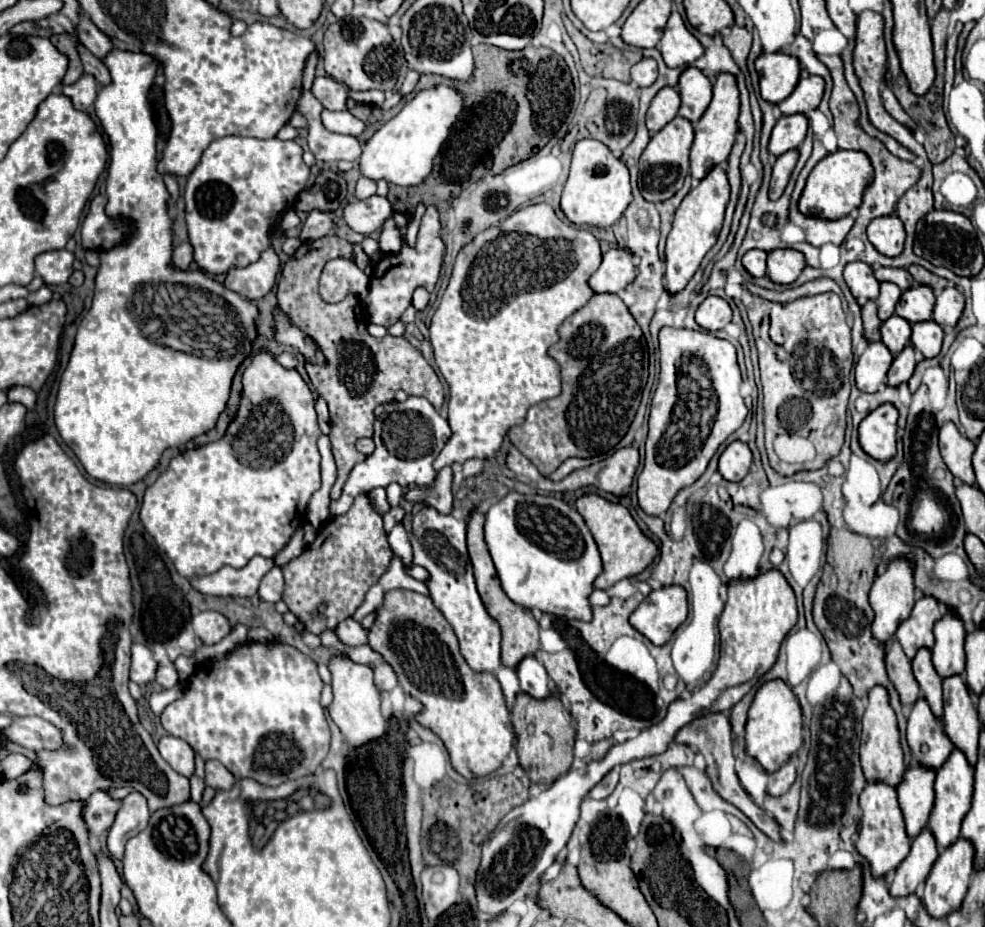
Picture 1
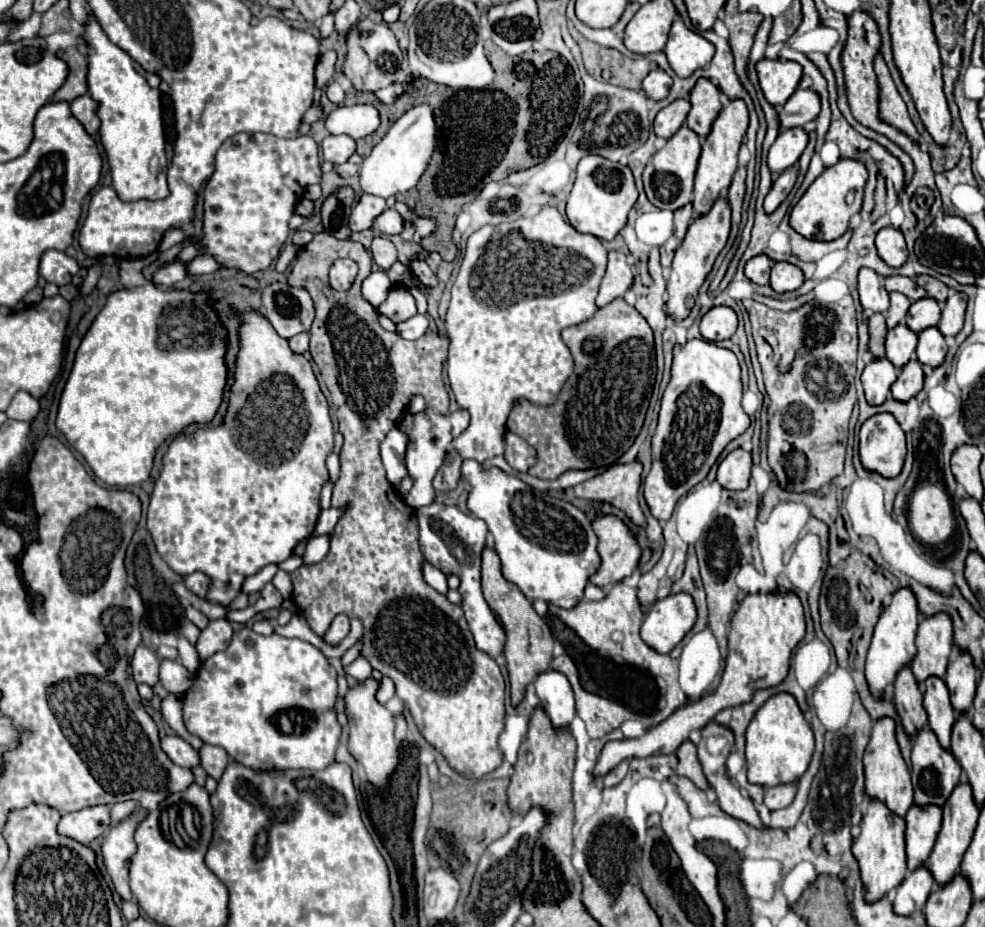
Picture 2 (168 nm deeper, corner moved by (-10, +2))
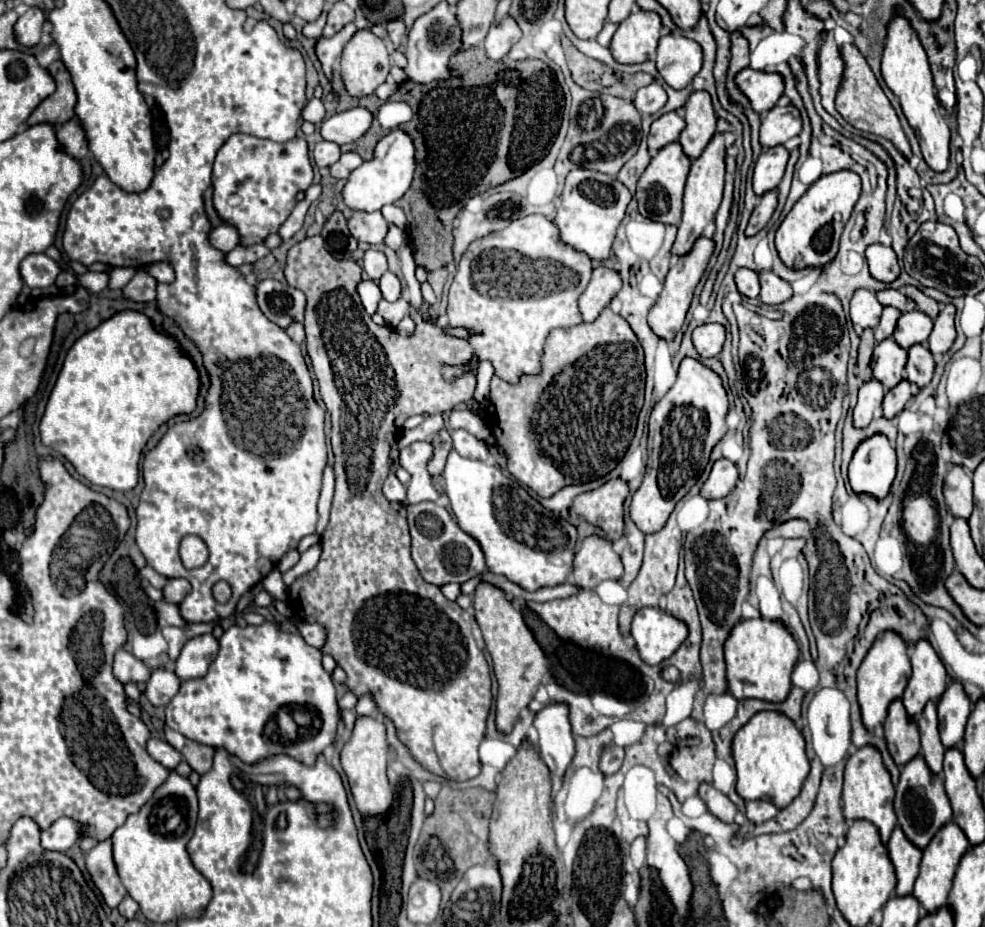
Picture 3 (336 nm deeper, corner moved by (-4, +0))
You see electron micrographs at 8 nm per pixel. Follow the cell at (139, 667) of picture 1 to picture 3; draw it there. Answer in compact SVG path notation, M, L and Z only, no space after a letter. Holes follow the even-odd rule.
M119 649L115 653L115 663L113 663L113 675L125 685L125 683L145 683L151 675L151 669L133 657L129 651Z

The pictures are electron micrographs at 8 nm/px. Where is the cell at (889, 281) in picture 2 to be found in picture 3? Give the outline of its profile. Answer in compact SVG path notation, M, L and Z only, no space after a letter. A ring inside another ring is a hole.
M897 289L879 291L879 293L877 293L877 299L879 299L879 303L881 303L883 307L895 307L895 309L899 309L901 313L917 309L917 305L915 305L911 299L907 299L907 297L905 297L901 291L897 291Z

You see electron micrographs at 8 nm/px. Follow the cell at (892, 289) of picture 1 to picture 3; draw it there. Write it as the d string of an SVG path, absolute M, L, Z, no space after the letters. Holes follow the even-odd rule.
M885 307L885 309L883 309L881 321L879 321L879 325L875 327L875 341L877 341L877 343L879 343L879 341L885 341L885 339L889 339L889 337L893 335L895 323L897 323L899 315L901 315L899 309L891 309L891 307Z

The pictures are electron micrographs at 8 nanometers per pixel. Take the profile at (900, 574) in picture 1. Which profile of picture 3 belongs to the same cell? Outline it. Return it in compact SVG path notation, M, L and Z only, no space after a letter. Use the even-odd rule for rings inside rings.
M893 631L883 633L883 637L873 643L873 647L869 649L867 657L863 659L857 671L857 701L861 707L861 719L867 731L875 731L879 725L883 725L889 703L903 695L909 683L909 677L911 677L911 663L909 663L907 647L903 639Z

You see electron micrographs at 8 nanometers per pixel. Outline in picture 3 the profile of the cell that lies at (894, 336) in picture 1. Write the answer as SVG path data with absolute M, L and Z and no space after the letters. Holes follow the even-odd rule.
M893 339L877 343L871 359L873 377L885 387L885 391L893 389L899 381L903 381L903 369L907 365L907 351L895 345Z

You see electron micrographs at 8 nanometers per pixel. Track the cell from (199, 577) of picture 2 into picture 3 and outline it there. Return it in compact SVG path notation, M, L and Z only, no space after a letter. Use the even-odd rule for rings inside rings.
M169 579L167 585L163 587L163 601L179 605L189 591L191 591L189 581L185 581L185 579Z

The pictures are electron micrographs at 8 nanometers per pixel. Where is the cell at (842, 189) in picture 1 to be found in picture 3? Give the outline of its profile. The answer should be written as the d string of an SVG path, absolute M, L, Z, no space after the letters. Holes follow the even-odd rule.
M837 171L819 177L805 195L793 205L775 233L775 249L781 261L791 269L815 269L827 267L839 247L839 237L849 221L849 215L861 195L861 179L851 171Z

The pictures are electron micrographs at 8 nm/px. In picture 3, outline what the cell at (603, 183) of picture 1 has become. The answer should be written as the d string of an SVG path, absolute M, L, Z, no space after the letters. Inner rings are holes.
M575 169L565 179L565 189L561 193L561 207L555 217L561 241L579 253L585 253L593 261L605 261L611 255L611 243L615 231L625 215L625 207L631 201L627 187L603 173L591 169Z

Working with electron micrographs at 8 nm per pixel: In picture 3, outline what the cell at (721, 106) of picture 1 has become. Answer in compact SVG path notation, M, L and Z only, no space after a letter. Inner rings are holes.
M717 133L707 145L707 149L701 153L701 157L691 163L691 171L685 185L685 197L683 197L683 221L679 225L677 239L671 249L673 255L687 255L693 249L695 241L703 235L707 223L715 219L723 195L723 177L725 177L725 145L723 145L723 135Z

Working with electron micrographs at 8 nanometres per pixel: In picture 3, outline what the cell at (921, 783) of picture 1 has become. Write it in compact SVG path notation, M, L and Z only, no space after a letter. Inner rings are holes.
M899 827L893 831L887 849L889 849L889 859L891 859L891 863L895 867L895 875L897 875L895 893L899 897L905 897L911 893L913 883L919 875L921 853L919 853L919 849L915 849L915 845L911 845L911 841L907 841L907 837L903 837L903 833L899 833Z

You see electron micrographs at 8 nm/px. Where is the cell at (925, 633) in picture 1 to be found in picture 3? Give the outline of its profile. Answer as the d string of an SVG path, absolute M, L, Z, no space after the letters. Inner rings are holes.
M919 641L911 655L913 675L901 697L911 719L923 713L927 701L939 701L947 689L947 671L927 641Z

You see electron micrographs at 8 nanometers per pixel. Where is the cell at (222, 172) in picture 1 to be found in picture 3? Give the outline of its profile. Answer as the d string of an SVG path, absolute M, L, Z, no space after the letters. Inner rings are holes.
M233 133L215 157L213 205L225 223L237 227L241 245L255 245L263 243L269 233L277 233L297 205L297 193L305 191L311 181L313 169L303 139L295 137L287 143L275 143Z

